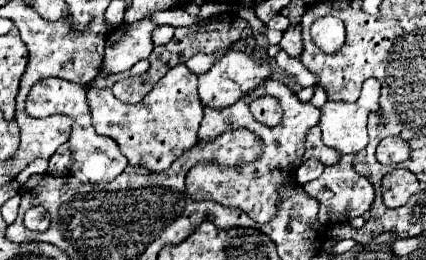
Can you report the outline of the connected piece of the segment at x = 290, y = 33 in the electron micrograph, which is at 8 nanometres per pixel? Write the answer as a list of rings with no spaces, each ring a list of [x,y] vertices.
[[[300,25],[288,27],[288,31],[284,33],[284,37],[280,41],[280,47],[292,57],[298,57],[302,53],[302,31],[300,31]]]

